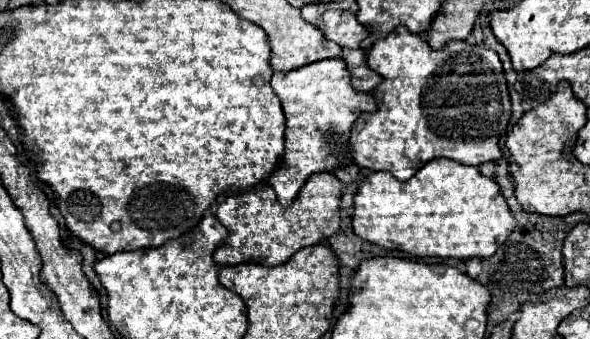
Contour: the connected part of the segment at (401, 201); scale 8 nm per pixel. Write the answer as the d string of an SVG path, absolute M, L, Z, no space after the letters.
M445 158L427 162L411 180L399 182L387 172L373 172L367 176L355 194L355 214L353 214L353 230L363 240L369 240L387 250L403 250L411 256L429 258L489 258L497 252L497 248L507 240L507 236L515 228L515 218L505 202L495 180L483 176L477 168L451 162Z

